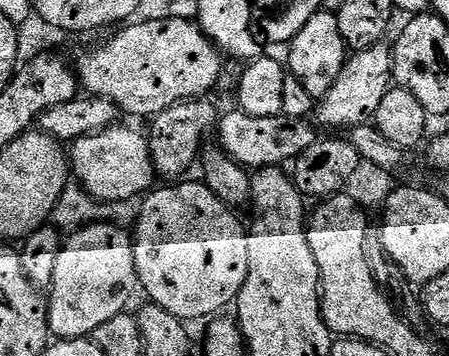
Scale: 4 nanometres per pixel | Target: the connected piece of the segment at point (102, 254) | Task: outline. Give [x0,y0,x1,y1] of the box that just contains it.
[47,222,138,340]

